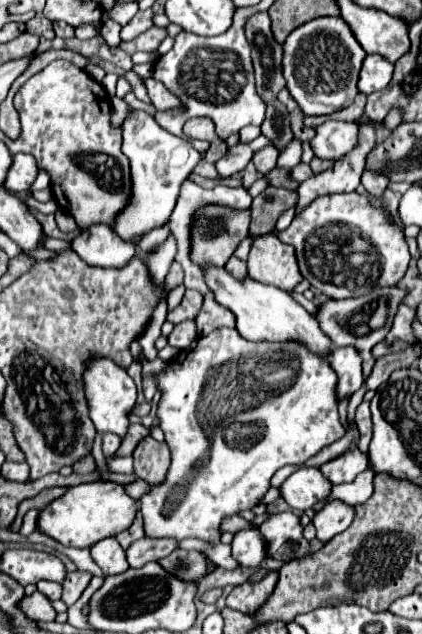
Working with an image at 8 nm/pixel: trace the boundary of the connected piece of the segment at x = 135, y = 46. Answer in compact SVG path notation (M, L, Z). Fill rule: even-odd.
M153 26L151 30L145 30L143 34L139 34L135 40L131 40L131 42L121 42L121 50L125 50L127 54L135 54L137 50L155 52L165 36L167 36L167 30L165 30L165 28Z

